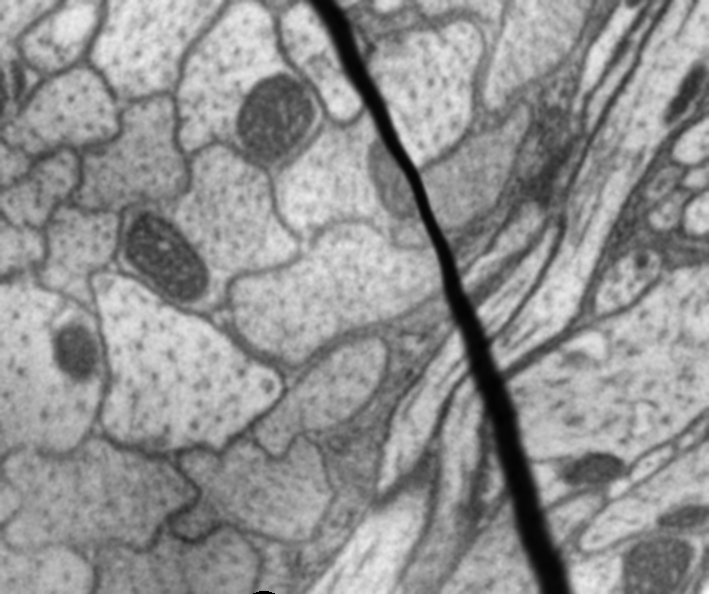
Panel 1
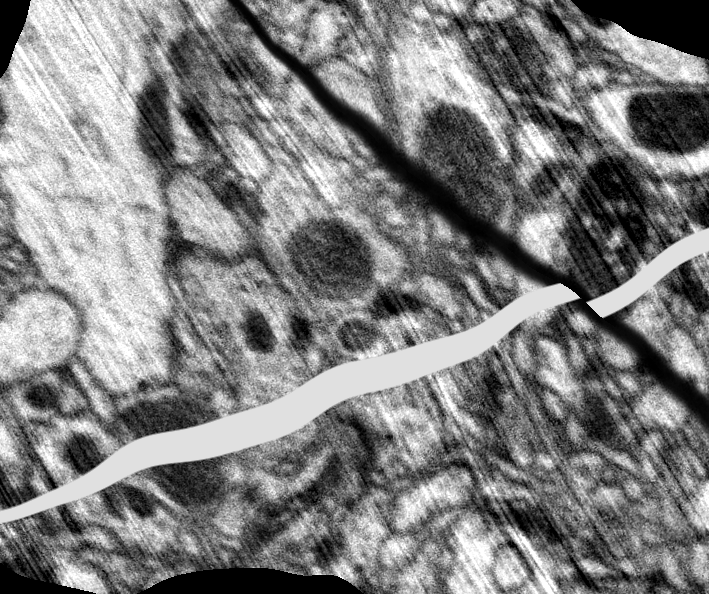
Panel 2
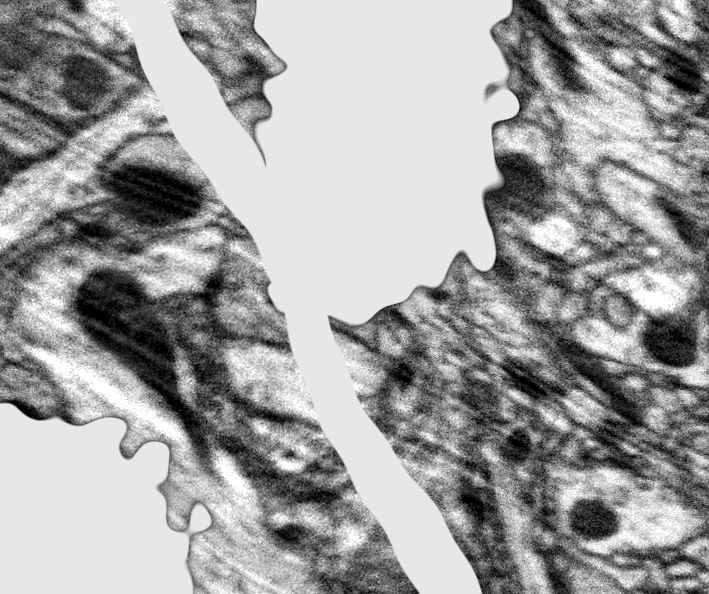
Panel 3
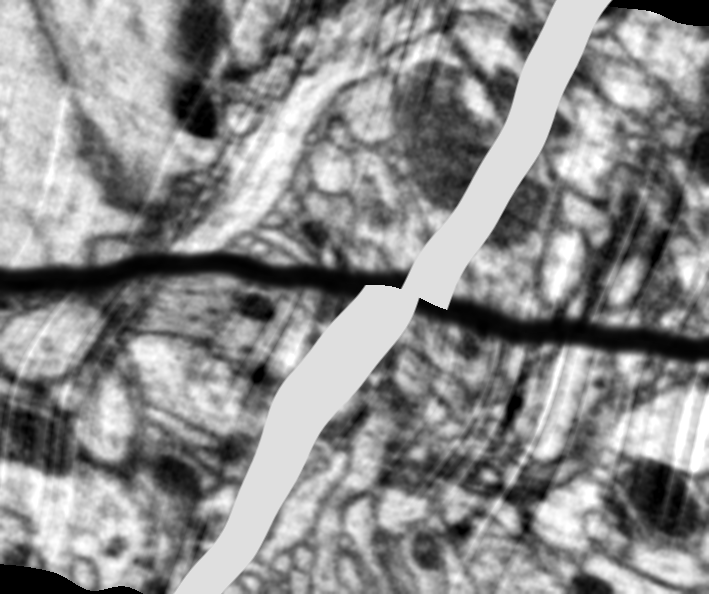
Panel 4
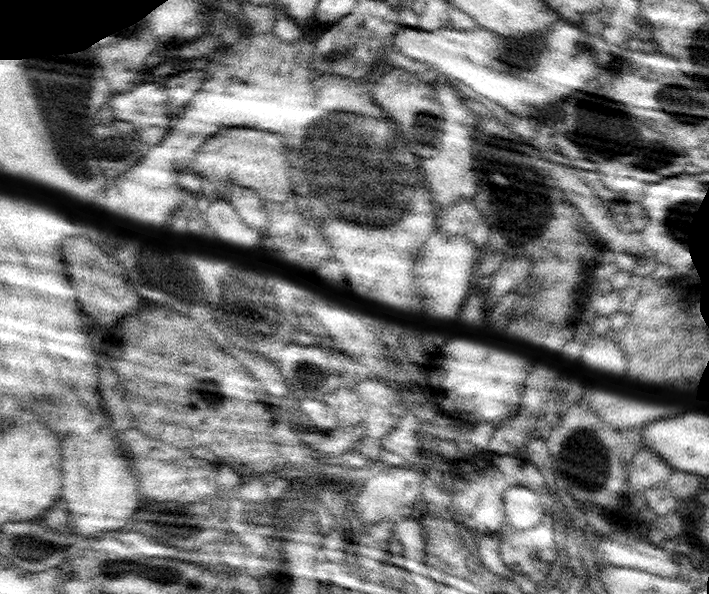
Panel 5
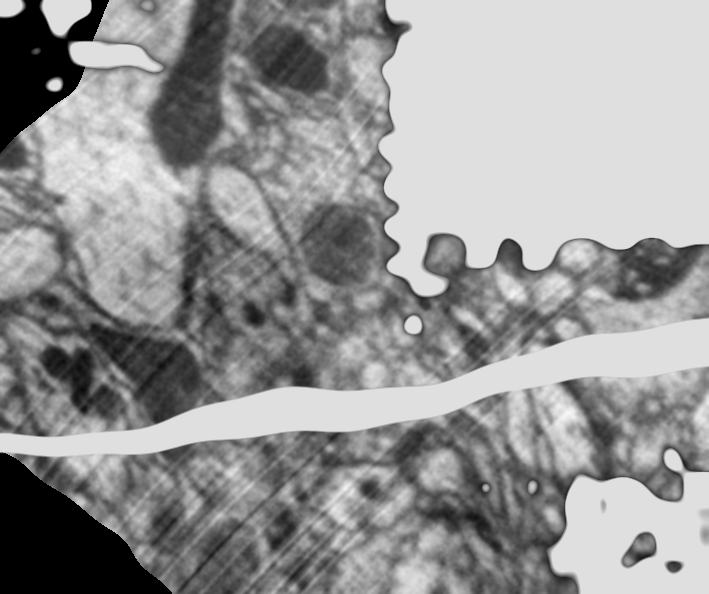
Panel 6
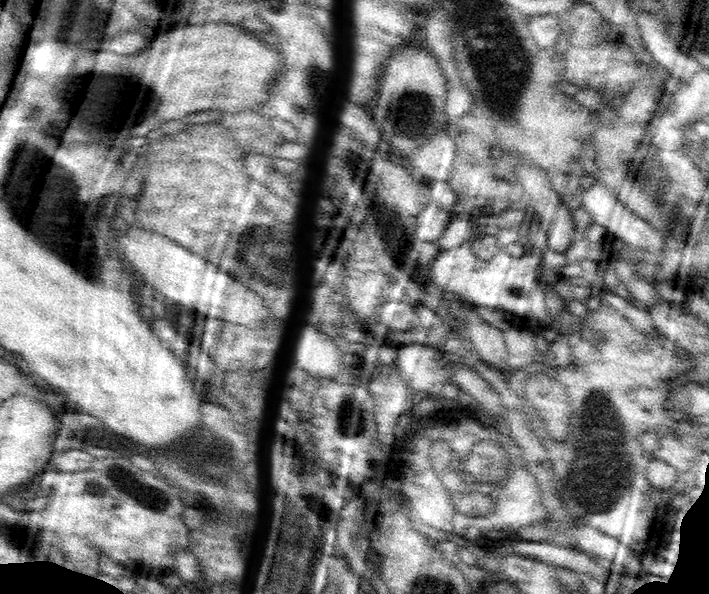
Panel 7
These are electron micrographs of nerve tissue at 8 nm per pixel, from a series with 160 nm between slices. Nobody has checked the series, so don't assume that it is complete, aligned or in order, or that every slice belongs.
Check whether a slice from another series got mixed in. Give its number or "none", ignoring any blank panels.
1

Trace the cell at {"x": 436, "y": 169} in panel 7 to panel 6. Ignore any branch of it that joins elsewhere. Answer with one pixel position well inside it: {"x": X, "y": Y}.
{"x": 578, "y": 253}

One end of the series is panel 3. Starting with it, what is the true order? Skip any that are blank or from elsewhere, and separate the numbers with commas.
3, 7, 6, 2, 5, 4

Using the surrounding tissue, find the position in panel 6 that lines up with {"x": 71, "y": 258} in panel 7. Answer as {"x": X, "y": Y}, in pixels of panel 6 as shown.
{"x": 166, "y": 175}

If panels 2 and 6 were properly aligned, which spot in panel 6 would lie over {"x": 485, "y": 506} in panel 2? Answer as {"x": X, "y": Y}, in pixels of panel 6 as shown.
{"x": 455, "y": 504}

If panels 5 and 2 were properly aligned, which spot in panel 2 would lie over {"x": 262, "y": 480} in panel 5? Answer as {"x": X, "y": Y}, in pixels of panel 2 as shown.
{"x": 283, "y": 458}

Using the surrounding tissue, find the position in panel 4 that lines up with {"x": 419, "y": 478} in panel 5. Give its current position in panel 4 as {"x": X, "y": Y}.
{"x": 469, "y": 482}

